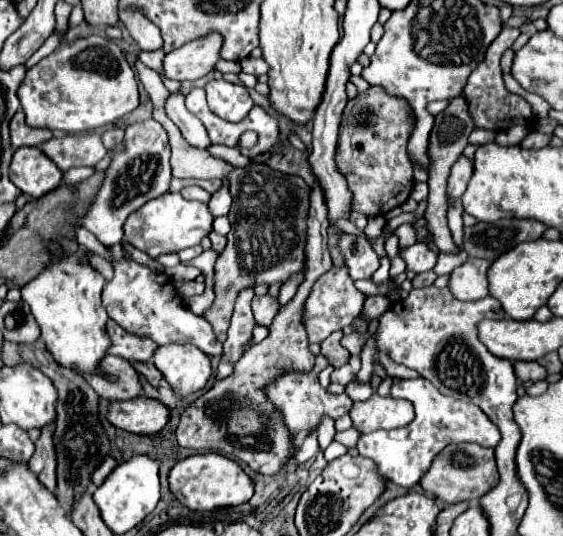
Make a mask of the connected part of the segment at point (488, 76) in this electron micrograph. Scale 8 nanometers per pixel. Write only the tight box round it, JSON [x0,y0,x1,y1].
[463,28,533,132]

